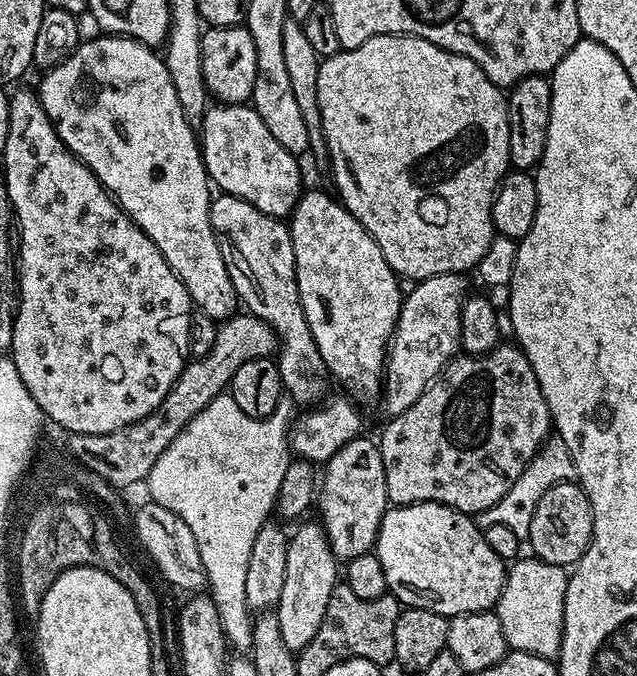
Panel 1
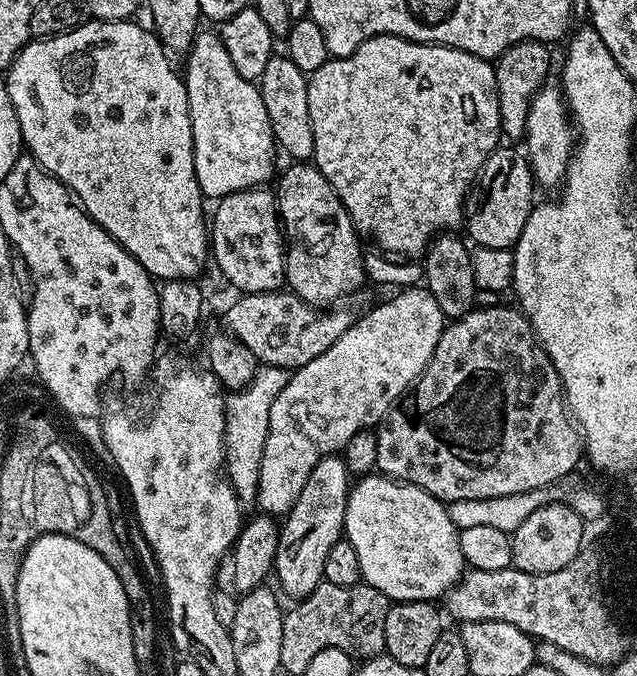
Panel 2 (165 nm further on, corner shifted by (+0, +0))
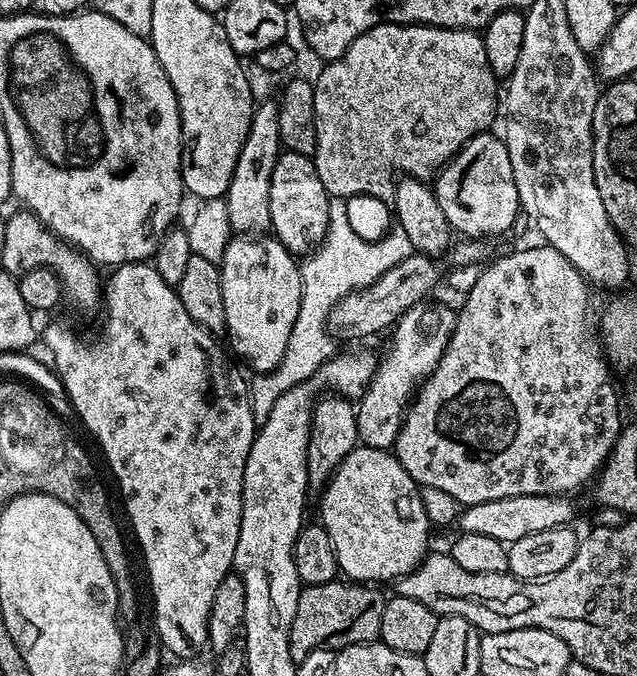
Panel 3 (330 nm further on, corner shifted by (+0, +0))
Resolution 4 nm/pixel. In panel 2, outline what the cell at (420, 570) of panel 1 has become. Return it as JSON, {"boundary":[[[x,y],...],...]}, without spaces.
{"boundary":[[[369,474],[351,485],[344,511],[344,536],[358,554],[361,581],[392,602],[439,601],[466,571],[460,529],[450,522],[445,501],[389,476]]]}

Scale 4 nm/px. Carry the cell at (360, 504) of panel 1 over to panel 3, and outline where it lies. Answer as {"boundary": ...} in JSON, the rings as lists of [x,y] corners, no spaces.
{"boundary":[[[425,302],[416,304],[402,318],[396,321],[391,329],[390,337],[392,341],[388,344],[388,353],[379,357],[376,372],[372,375],[372,381],[364,391],[364,395],[359,397],[356,408],[356,421],[358,422],[359,443],[365,448],[391,449],[398,438],[398,430],[404,421],[403,415],[417,391],[418,382],[427,380],[428,375],[438,366],[442,354],[446,350],[448,340],[452,337],[452,331],[456,325],[456,312],[448,309],[444,304],[432,304]]]}

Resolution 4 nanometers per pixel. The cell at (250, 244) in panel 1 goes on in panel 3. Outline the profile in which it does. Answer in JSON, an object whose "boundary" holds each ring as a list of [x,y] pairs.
{"boundary":[[[275,99],[264,100],[261,104],[259,101],[252,109],[252,121],[250,130],[246,134],[246,142],[242,144],[242,154],[238,154],[238,162],[230,178],[230,186],[222,197],[233,233],[264,234],[271,229],[270,174],[274,174],[274,166],[282,151],[278,130],[279,109],[280,105]]]}

